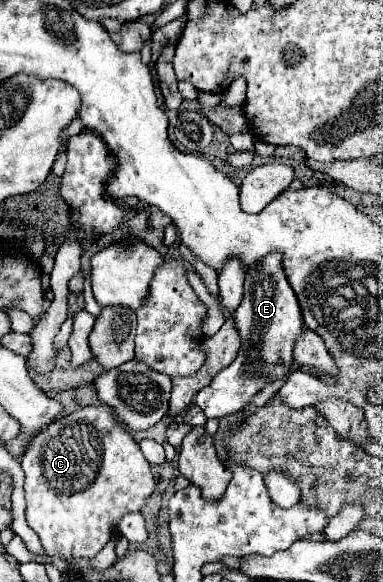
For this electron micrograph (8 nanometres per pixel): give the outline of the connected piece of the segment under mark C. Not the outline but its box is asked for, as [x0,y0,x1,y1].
[22,406,154,560]

